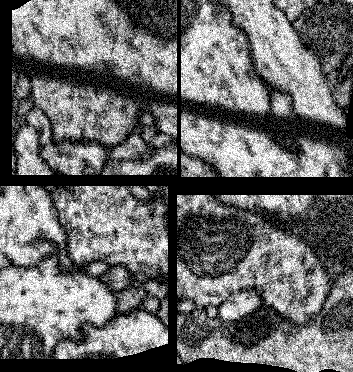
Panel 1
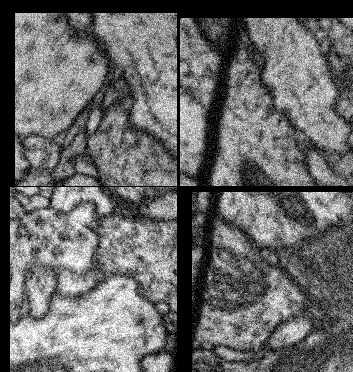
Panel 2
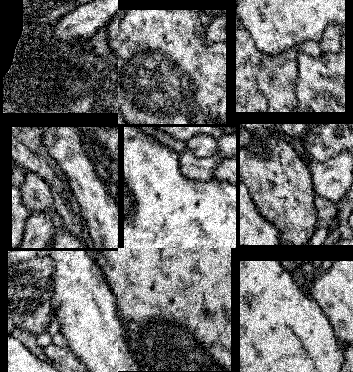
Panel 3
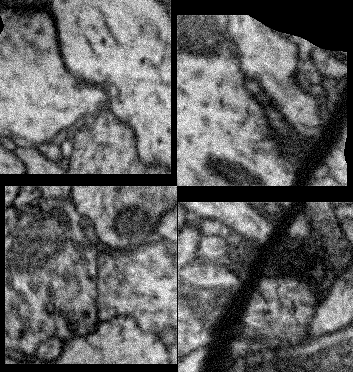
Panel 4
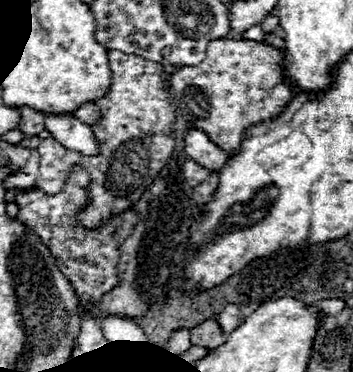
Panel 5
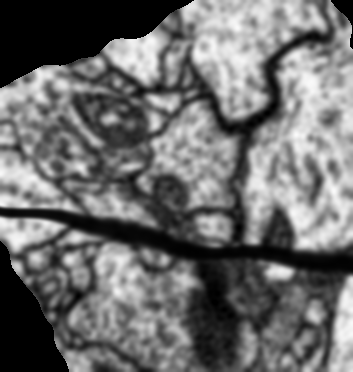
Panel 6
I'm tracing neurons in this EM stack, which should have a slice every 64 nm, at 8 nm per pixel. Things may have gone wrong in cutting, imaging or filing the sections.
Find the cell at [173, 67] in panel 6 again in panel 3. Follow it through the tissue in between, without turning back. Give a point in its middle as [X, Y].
[332, 178]

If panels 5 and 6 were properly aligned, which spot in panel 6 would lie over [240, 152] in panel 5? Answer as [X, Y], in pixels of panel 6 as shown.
[234, 203]

